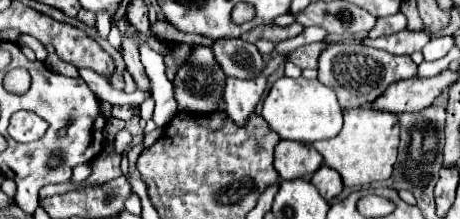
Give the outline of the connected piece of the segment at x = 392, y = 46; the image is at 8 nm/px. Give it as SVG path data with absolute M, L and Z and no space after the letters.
M403 29L395 35L385 35L379 39L365 39L365 45L375 47L375 49L383 49L393 55L411 55L415 51L421 51L423 45L429 43L429 39L431 39L431 35L427 31Z

